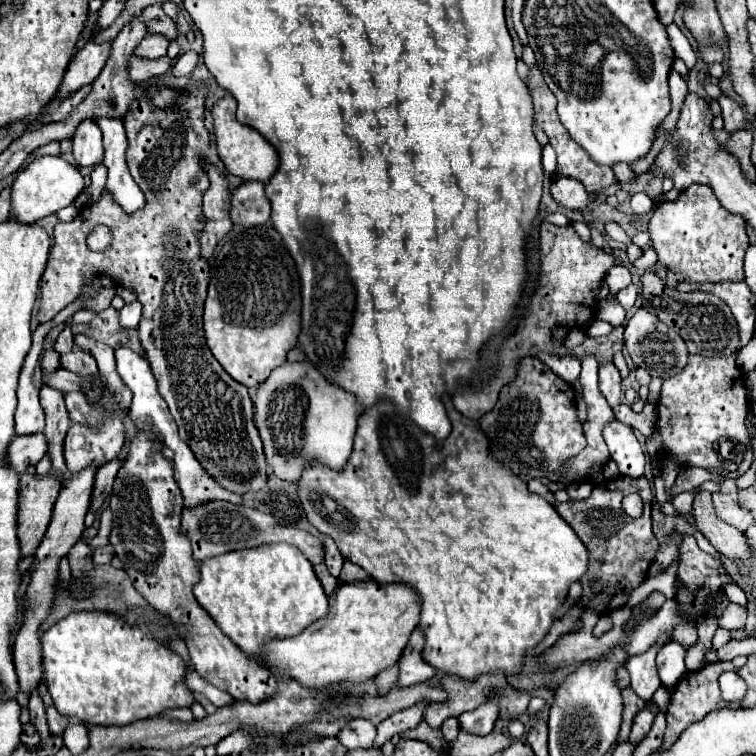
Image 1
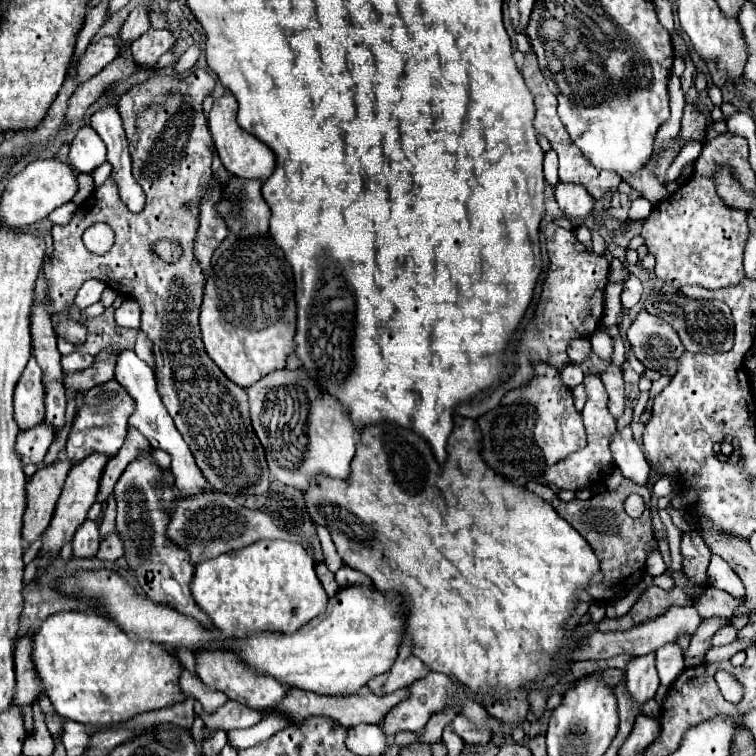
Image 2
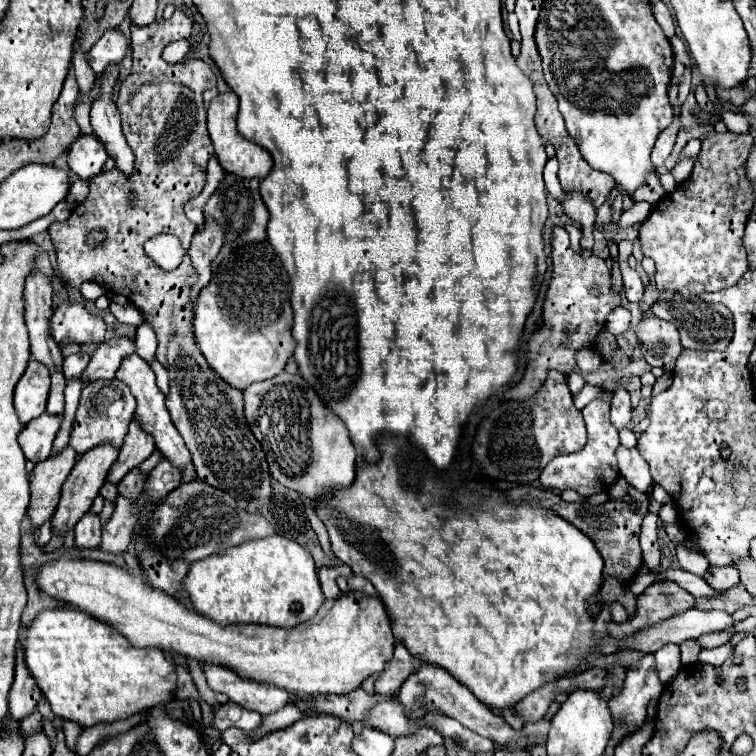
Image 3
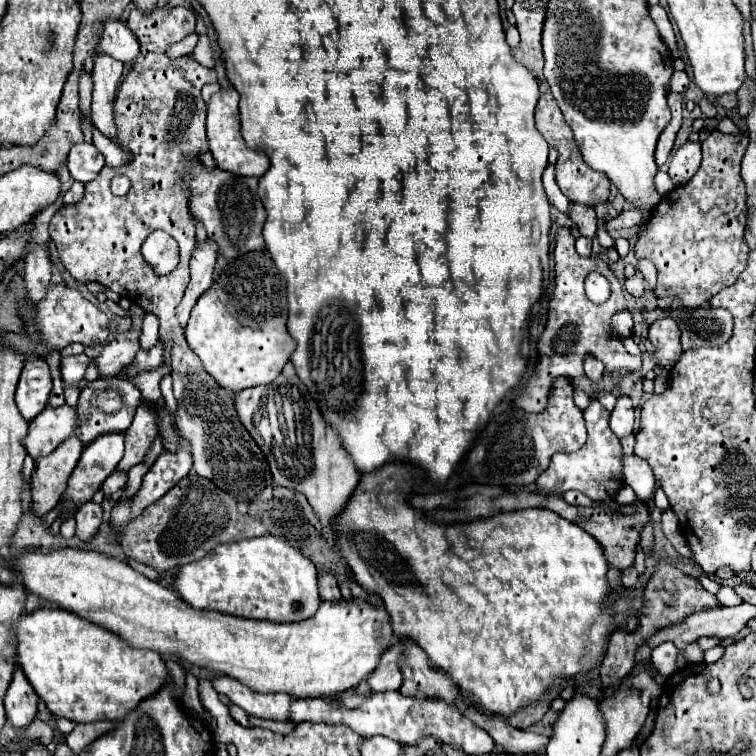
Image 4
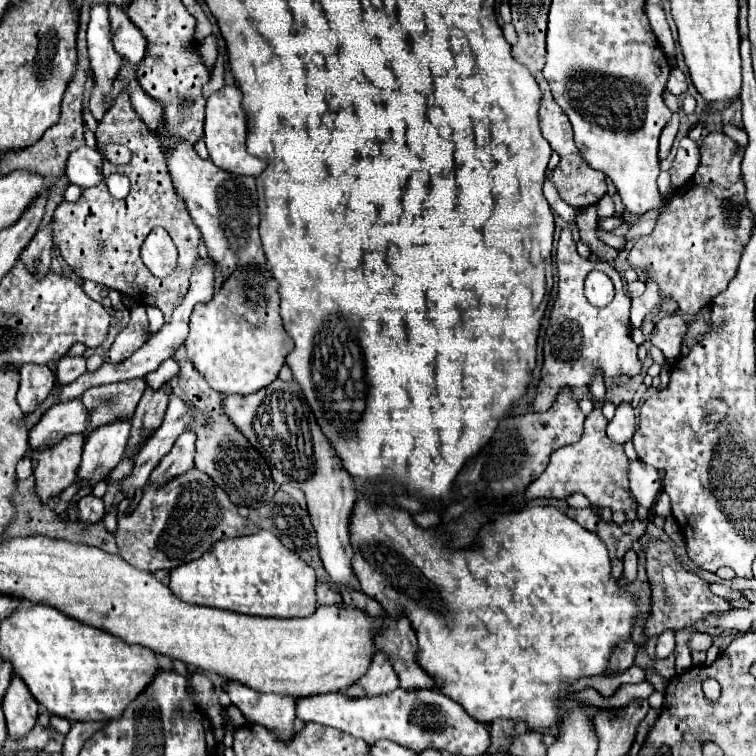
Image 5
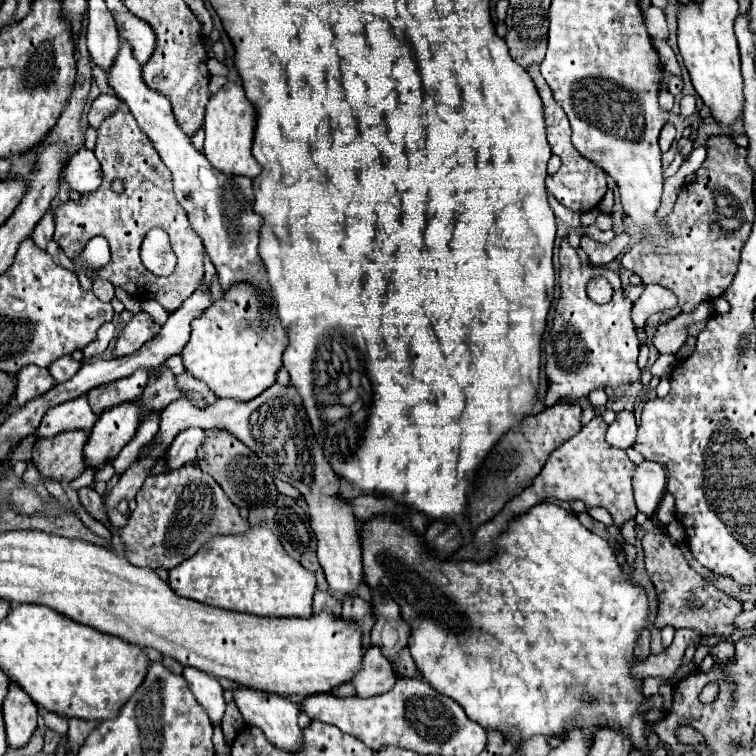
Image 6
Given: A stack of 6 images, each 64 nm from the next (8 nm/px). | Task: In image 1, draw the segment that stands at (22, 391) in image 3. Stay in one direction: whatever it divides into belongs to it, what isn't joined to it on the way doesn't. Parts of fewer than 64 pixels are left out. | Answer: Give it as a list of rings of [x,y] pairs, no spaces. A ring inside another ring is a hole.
[[[34,334],[34,344],[26,356],[20,384],[18,384],[18,406],[16,406],[16,434],[36,434],[44,430],[44,412],[40,406],[40,390],[36,386],[38,358],[44,346],[44,336]]]

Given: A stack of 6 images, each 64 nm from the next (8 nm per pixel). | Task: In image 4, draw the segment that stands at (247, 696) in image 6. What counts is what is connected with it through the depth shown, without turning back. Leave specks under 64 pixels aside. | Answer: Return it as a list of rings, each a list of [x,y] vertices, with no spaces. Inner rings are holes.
[[[214,674],[212,684],[218,692],[226,694],[232,700],[232,704],[240,706],[246,714],[256,718],[272,718],[276,722],[288,722],[290,704],[292,704],[292,698],[288,694],[282,694],[282,692],[260,694],[224,674]]]

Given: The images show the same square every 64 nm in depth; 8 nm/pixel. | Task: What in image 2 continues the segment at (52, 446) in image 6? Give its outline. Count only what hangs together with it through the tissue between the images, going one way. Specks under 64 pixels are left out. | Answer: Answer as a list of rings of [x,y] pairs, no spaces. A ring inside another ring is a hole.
[[[66,458],[54,464],[42,466],[40,470],[36,470],[34,476],[30,476],[26,484],[28,504],[26,504],[24,528],[22,528],[22,536],[28,542],[38,540],[40,534],[48,528],[50,518],[56,508],[56,500],[60,498],[60,492],[62,492],[62,486],[70,468],[72,464]]]

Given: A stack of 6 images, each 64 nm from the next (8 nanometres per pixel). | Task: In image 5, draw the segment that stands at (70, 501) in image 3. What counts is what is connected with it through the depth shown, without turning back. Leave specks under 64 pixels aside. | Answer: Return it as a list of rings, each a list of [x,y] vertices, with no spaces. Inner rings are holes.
[[[114,420],[98,430],[92,430],[84,444],[78,480],[88,480],[90,486],[94,486],[98,480],[110,474],[124,456],[130,428],[132,420]]]

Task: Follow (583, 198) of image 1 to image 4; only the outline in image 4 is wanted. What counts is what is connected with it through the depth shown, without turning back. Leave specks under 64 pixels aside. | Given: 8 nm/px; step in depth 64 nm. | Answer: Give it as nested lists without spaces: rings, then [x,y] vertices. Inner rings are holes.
[[[570,204],[570,218],[582,236],[586,236],[590,240],[594,238],[594,234],[596,234],[596,212],[592,206]]]

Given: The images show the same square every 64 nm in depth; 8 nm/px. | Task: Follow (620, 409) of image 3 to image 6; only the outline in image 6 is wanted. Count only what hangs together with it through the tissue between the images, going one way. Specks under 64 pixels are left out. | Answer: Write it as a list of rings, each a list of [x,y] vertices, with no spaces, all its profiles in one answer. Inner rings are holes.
[[[628,410],[618,412],[616,420],[608,426],[606,440],[614,448],[622,448],[622,450],[632,448],[634,440],[636,440],[636,420],[634,420],[634,414],[628,412]]]

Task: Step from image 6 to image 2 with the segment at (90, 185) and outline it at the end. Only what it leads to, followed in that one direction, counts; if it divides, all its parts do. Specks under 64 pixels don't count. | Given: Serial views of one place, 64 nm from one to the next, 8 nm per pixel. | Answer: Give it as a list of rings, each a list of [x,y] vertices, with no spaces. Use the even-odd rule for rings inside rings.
[[[84,126],[70,144],[68,160],[76,172],[92,174],[102,162],[106,162],[106,146],[90,126]]]

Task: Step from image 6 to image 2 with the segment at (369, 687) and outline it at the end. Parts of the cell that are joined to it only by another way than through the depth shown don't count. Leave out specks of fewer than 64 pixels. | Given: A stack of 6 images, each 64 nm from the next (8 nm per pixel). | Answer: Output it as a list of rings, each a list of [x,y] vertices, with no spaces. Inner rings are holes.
[[[404,642],[398,650],[398,658],[388,672],[388,680],[382,686],[382,690],[384,690],[384,694],[390,694],[398,688],[406,688],[412,684],[412,680],[422,678],[426,672],[428,672],[428,668],[422,664],[422,660],[412,656],[412,646],[408,642]]]

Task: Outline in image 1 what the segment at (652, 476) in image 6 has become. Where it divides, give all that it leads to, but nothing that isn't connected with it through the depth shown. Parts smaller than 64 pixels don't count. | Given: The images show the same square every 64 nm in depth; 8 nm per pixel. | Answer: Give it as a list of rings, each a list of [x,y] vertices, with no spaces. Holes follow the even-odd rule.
[[[614,420],[604,428],[604,440],[622,476],[632,476],[632,478],[644,476],[646,456],[630,426]]]

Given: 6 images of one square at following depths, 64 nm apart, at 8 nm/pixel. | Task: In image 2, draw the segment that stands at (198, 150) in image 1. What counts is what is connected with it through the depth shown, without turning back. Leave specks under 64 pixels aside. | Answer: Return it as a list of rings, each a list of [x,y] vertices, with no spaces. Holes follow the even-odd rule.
[[[150,28],[138,40],[132,42],[132,56],[134,62],[150,72],[150,78],[142,84],[132,86],[120,96],[118,102],[118,112],[124,122],[126,138],[130,144],[130,154],[132,154],[132,172],[136,182],[142,186],[146,194],[146,204],[142,212],[130,212],[126,204],[122,204],[118,196],[118,188],[104,188],[98,186],[94,188],[92,196],[78,206],[76,214],[68,224],[54,224],[52,226],[52,238],[54,238],[54,254],[52,260],[44,264],[44,274],[48,280],[48,296],[52,300],[50,312],[62,312],[66,306],[72,304],[76,292],[80,286],[96,278],[116,290],[118,294],[132,298],[140,304],[142,308],[142,330],[152,338],[154,342],[154,358],[156,358],[156,378],[158,378],[158,392],[162,396],[164,406],[168,408],[178,432],[190,446],[194,460],[198,468],[202,470],[202,476],[208,480],[208,484],[214,490],[226,492],[230,496],[254,496],[254,494],[266,494],[270,490],[270,480],[268,480],[268,464],[264,458],[264,448],[254,434],[254,428],[250,424],[250,414],[248,414],[248,400],[246,400],[246,390],[230,382],[218,366],[208,358],[202,340],[200,340],[200,330],[198,330],[198,314],[200,314],[200,304],[202,304],[202,290],[206,276],[202,274],[202,268],[198,266],[196,258],[192,256],[192,246],[194,246],[194,236],[198,230],[198,216],[188,212],[186,206],[196,206],[198,200],[204,196],[208,180],[212,176],[212,136],[206,126],[206,118],[202,112],[202,100],[206,94],[214,90],[214,78],[206,70],[194,66],[190,74],[164,74],[164,70],[158,66],[158,58],[176,42],[176,36],[170,28]],[[128,116],[134,116],[134,130],[128,130]],[[96,222],[104,222],[112,228],[114,232],[114,246],[102,254],[96,256],[94,252],[86,250],[82,242],[82,234],[86,228],[90,228]],[[158,238],[174,240],[182,246],[182,258],[176,264],[166,264],[160,258],[154,258],[150,252],[150,244],[156,242]]]

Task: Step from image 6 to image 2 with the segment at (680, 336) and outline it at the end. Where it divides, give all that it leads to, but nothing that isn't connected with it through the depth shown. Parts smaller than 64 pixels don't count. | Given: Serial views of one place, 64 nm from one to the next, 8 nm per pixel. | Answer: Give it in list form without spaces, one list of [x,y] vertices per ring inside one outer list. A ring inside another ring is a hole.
[[[642,310],[628,330],[628,340],[636,358],[664,376],[674,376],[678,356],[684,352],[678,334],[662,318]]]

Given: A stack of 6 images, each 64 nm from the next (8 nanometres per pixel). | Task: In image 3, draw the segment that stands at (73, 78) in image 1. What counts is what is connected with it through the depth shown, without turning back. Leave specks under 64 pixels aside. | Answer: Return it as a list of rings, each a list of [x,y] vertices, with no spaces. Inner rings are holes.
[[[110,28],[88,52],[88,62],[94,72],[102,72],[110,62],[120,64],[130,50],[128,36],[118,28]]]

